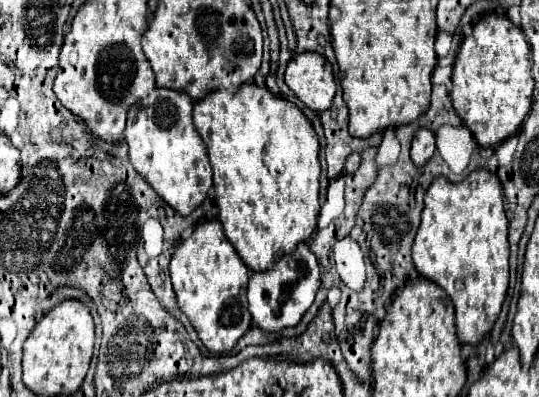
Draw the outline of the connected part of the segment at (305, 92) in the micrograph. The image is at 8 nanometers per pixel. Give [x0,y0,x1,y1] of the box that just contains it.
[286,52,336,112]

